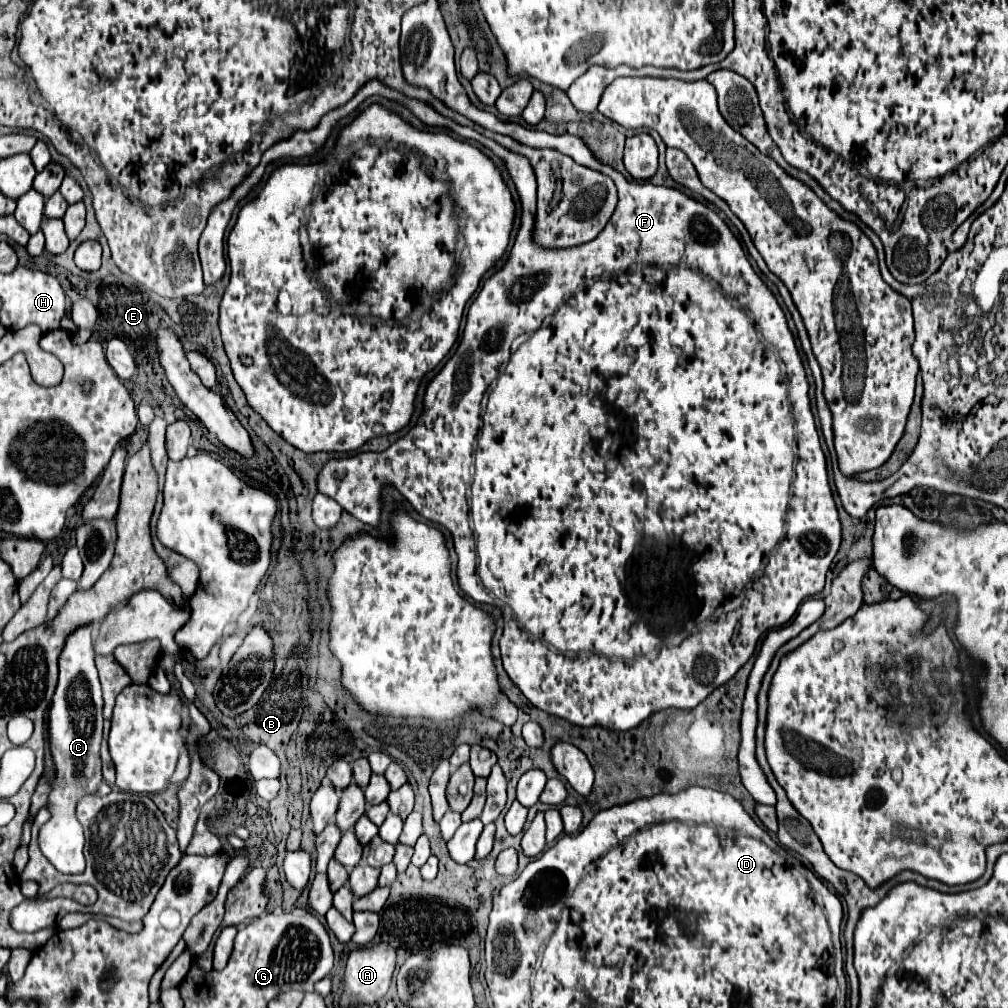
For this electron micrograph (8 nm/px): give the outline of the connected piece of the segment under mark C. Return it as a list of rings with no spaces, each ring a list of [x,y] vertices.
[[[80,625],[74,629],[62,647],[58,657],[60,677],[58,687],[48,711],[48,731],[50,731],[50,751],[56,761],[56,781],[50,795],[50,811],[66,813],[74,811],[78,799],[94,793],[102,781],[100,765],[100,741],[102,741],[102,691],[98,681],[98,671],[92,655],[92,625]]]

